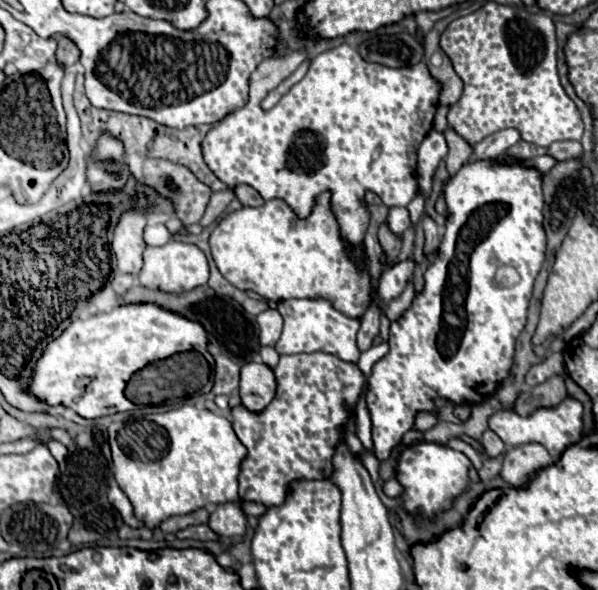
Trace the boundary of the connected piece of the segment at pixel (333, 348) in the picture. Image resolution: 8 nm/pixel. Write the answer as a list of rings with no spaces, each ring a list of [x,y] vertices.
[[[288,299],[278,303],[278,311],[284,317],[284,331],[280,341],[276,343],[276,351],[280,355],[286,353],[314,353],[324,351],[332,353],[344,361],[356,363],[360,351],[356,347],[356,333],[360,329],[358,319],[350,319],[336,311],[326,299]]]

